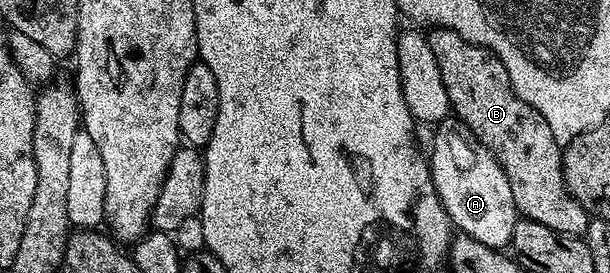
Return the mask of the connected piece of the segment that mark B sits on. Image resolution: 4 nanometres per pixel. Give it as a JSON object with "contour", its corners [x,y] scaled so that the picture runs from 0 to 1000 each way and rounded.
{"contour":[[[710,99],[700,117],[711,223],[725,267],[725,311],[738,355],[739,418],[757,440],[797,531],[836,663],[848,777],[923,861],[956,864],[964,839],[966,762],[956,758],[928,692],[921,531],[902,487],[895,429],[882,414],[839,322],[830,238],[798,172],[764,150],[744,106]]]}

